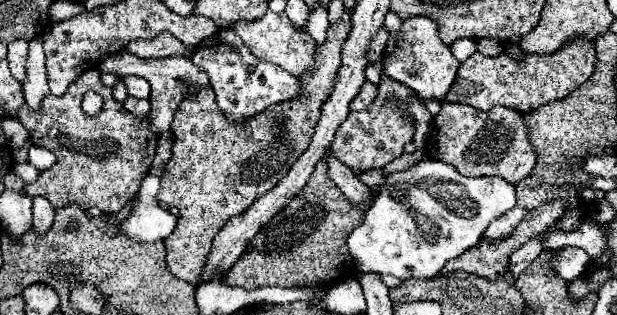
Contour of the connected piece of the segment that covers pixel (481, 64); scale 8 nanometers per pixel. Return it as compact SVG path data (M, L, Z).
M586 35L570 39L550 55L522 53L520 59L512 59L512 55L506 55L506 51L496 57L474 53L460 63L456 81L452 83L444 99L448 103L464 103L480 111L490 111L496 105L504 105L514 111L528 113L538 109L540 105L568 97L574 89L588 81L588 77L594 73L594 65L596 45Z

